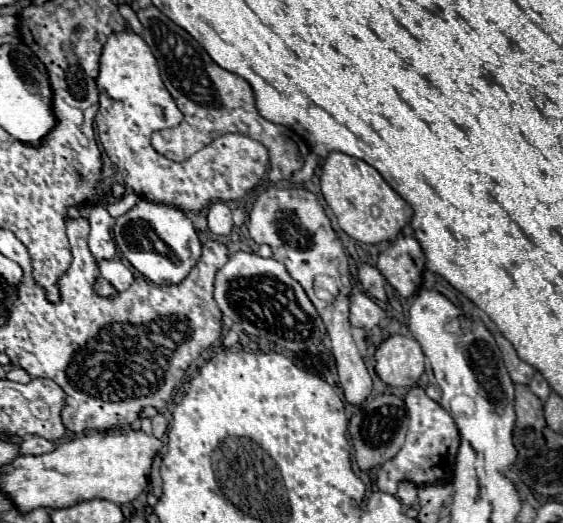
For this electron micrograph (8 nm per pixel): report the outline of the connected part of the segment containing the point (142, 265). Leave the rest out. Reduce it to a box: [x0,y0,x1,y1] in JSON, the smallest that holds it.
[113,198,201,286]

